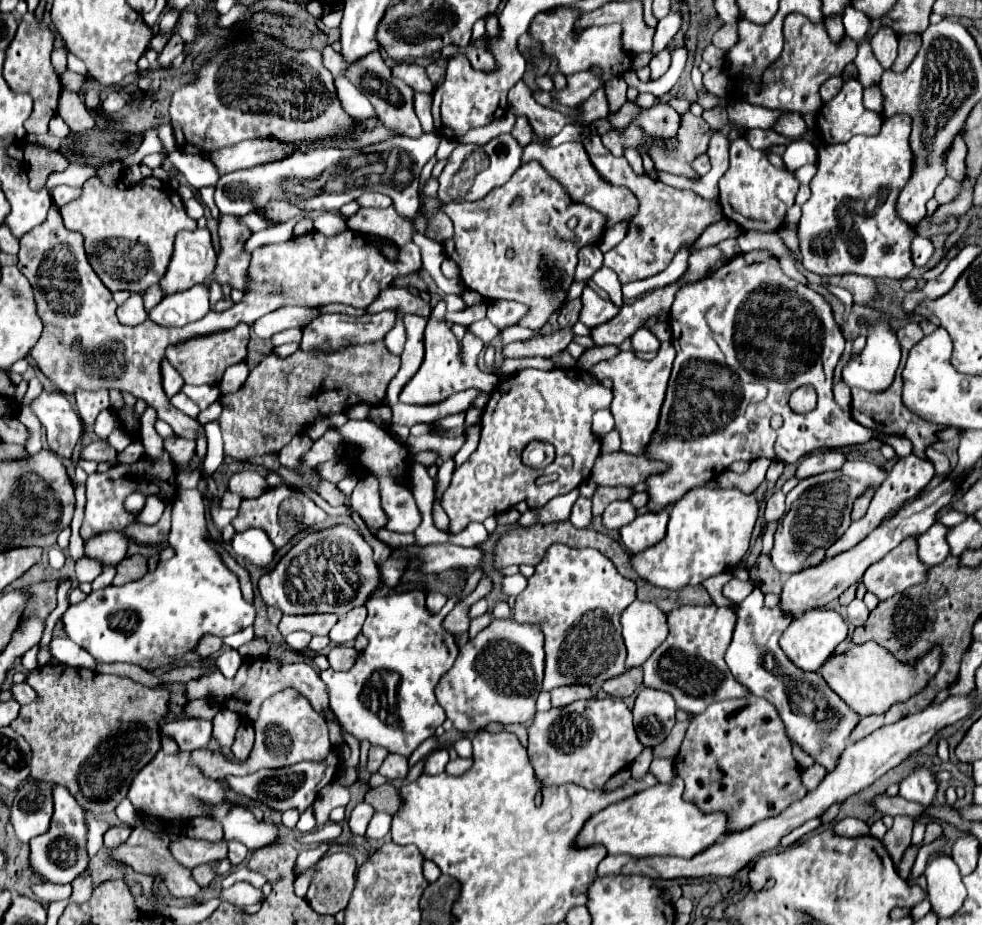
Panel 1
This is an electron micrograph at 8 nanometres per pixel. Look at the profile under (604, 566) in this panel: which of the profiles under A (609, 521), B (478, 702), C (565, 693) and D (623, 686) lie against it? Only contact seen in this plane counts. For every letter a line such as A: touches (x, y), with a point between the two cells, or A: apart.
A: apart
B: touches (543, 645)
C: touches (572, 684)
D: touches (614, 677)

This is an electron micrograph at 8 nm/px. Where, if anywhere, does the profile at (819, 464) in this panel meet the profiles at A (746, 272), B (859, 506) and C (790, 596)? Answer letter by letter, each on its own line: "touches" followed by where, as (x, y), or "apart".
A: touches (816, 450)
B: apart
C: apart

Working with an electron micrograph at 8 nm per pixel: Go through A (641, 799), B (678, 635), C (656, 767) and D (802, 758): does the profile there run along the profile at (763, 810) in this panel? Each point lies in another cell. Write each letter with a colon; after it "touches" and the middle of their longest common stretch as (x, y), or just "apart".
A: touches (698, 807)
B: touches (720, 701)
C: touches (674, 767)
D: touches (794, 757)

